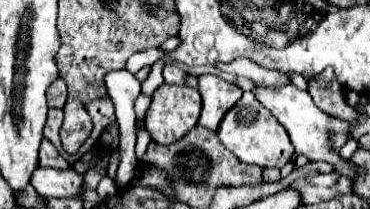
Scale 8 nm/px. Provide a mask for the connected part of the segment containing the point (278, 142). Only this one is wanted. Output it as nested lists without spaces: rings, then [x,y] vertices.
[[[243,93],[237,105],[231,107],[231,111],[225,113],[219,129],[217,129],[219,141],[243,163],[253,163],[259,167],[275,167],[281,169],[291,157],[293,157],[293,145],[289,141],[289,135],[285,135],[285,127],[257,103],[257,97],[253,93]]]

